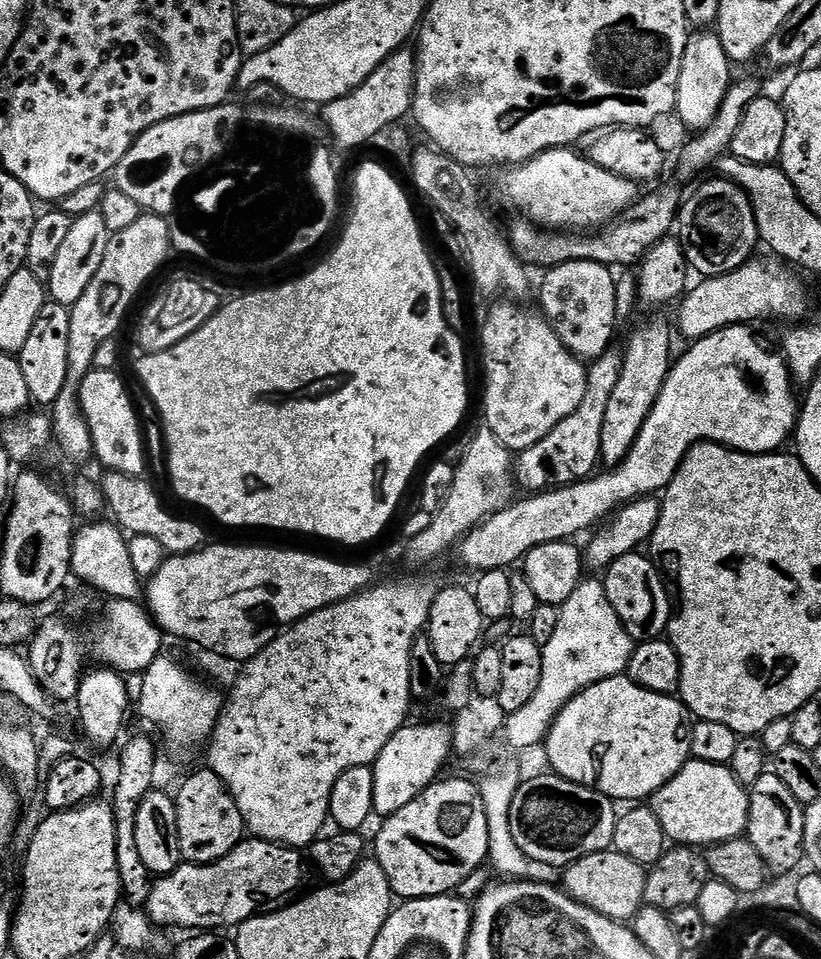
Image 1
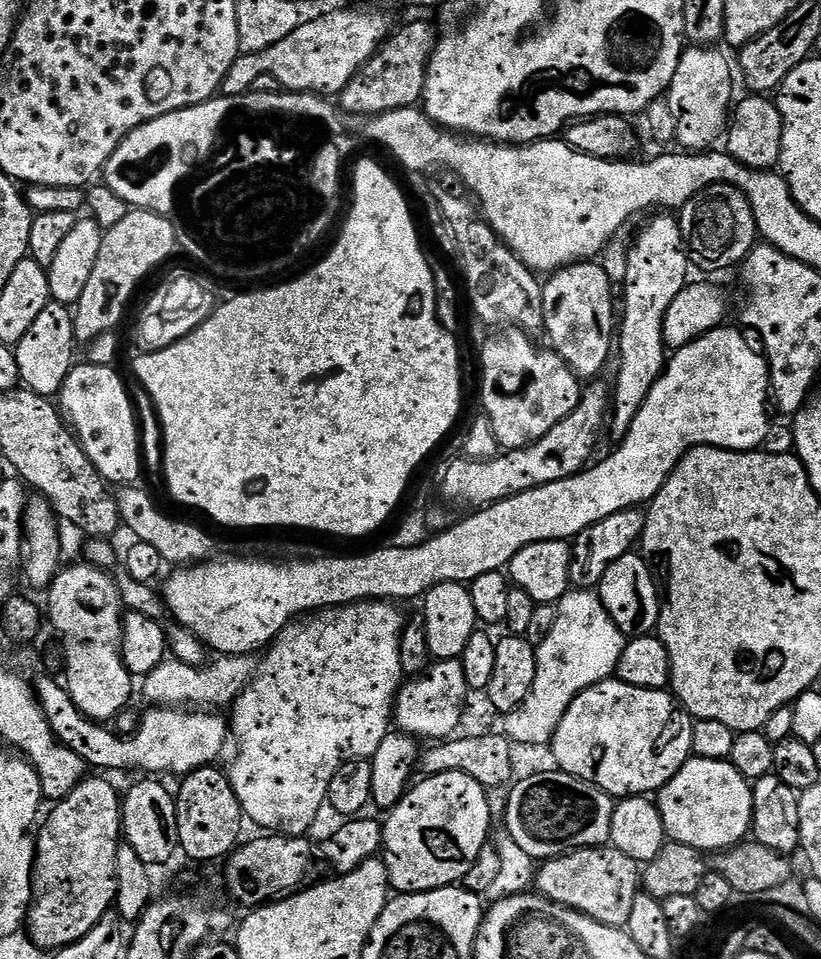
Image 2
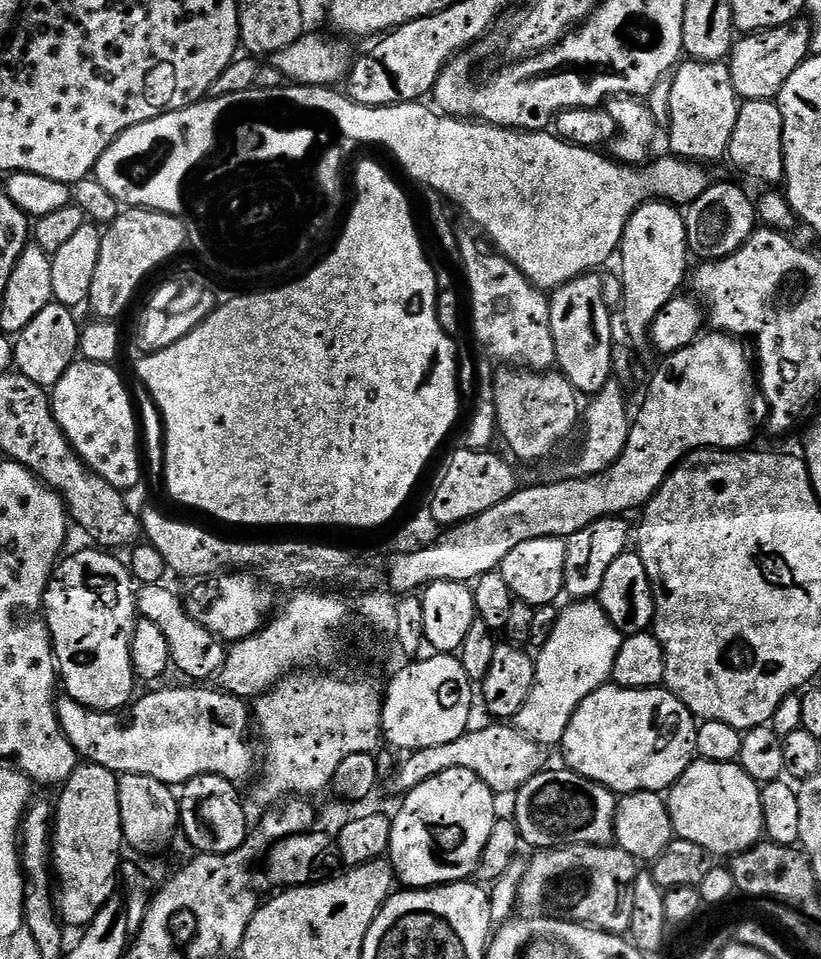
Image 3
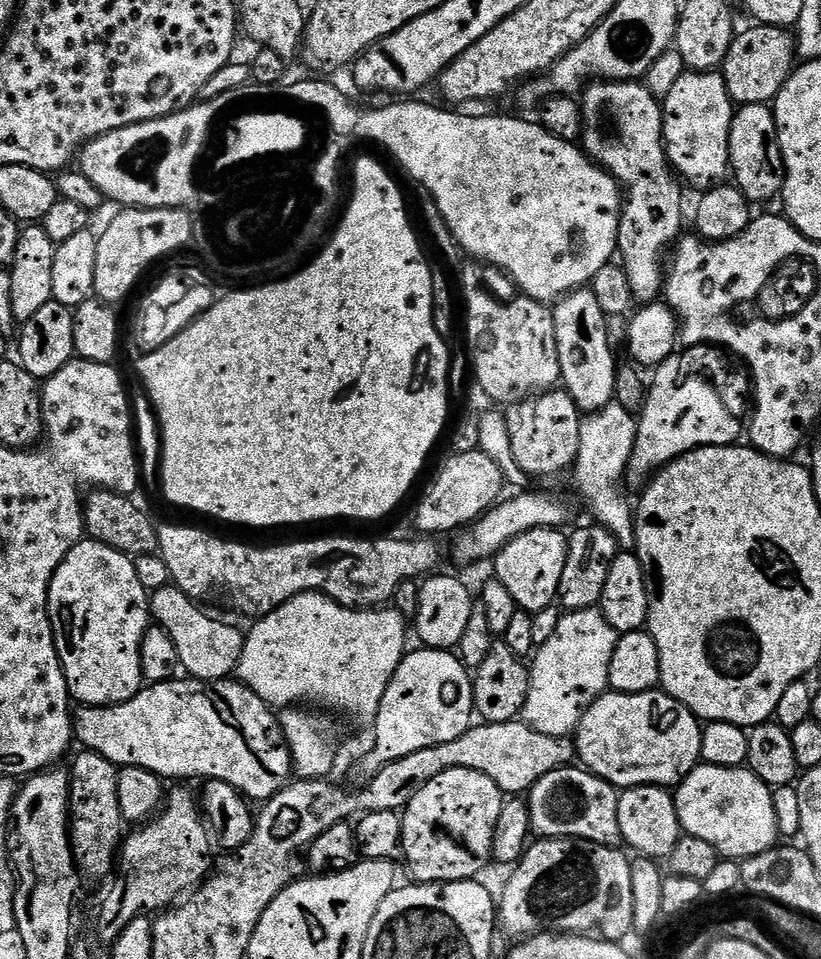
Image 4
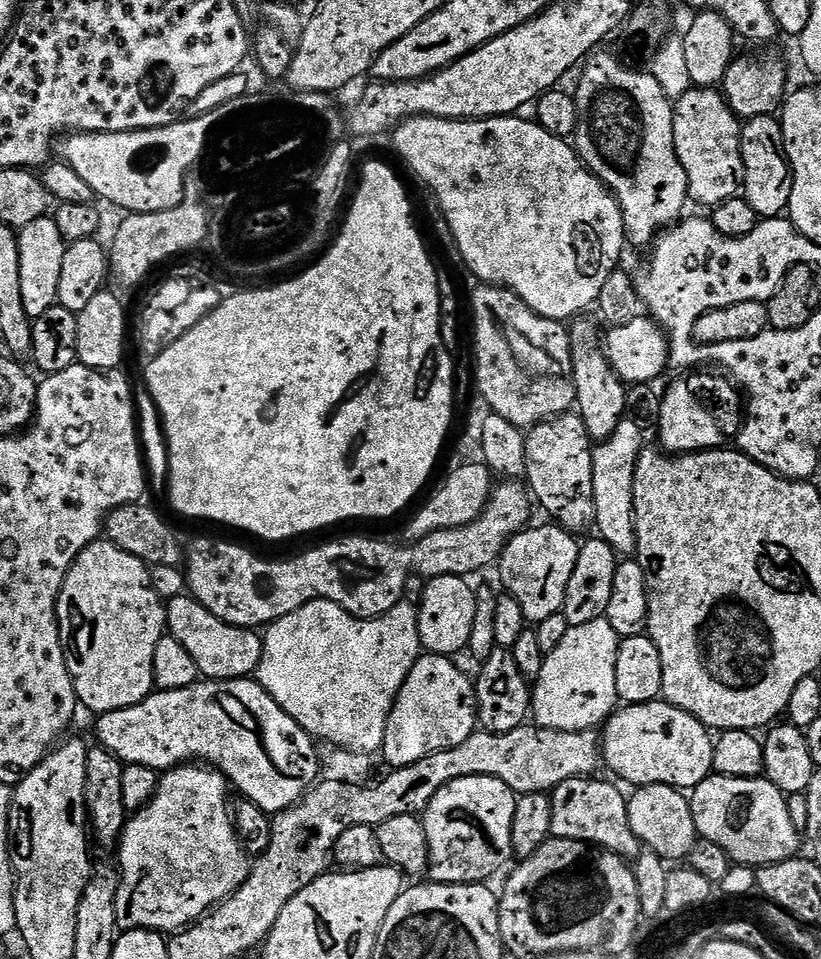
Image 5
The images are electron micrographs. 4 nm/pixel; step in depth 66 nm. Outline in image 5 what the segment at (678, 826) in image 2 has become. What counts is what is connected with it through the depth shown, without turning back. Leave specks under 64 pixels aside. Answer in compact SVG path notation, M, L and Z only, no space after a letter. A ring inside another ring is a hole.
M709 774L695 785L690 792L690 811L692 813L692 826L695 835L701 840L715 842L726 850L729 861L740 866L759 866L773 864L782 860L793 859L802 844L802 836L796 833L796 824L788 810L789 800L785 793L774 786L774 782L764 779L763 775L747 776L721 776Z

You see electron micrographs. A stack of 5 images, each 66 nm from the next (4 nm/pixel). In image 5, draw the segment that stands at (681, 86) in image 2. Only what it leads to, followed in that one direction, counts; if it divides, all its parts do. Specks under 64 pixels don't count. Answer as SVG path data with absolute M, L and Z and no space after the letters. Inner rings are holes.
M697 86L689 87L688 91L683 92L680 96L675 97L674 107L672 110L672 145L675 148L676 158L679 164L683 166L687 174L688 197L695 204L702 204L708 206L707 208L714 208L719 204L731 199L737 195L740 188L740 129L742 127L741 121L736 115L729 110L728 105L724 103L721 93L715 87L700 88Z

